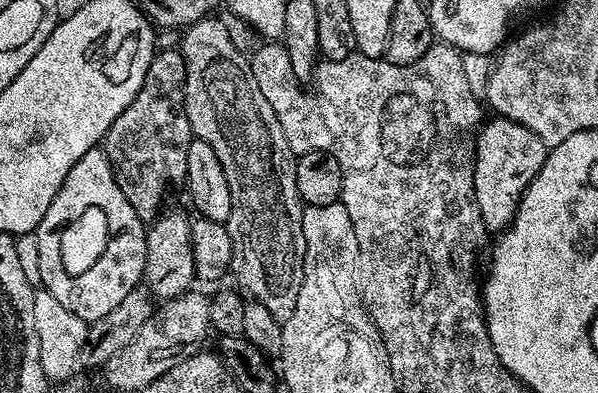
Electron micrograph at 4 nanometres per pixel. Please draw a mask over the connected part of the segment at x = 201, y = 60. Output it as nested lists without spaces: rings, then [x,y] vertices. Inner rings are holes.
[[[205,17],[199,19],[185,30],[188,32],[184,35],[182,54],[184,56],[184,64],[186,65],[186,81],[184,82],[184,108],[186,109],[186,117],[192,126],[193,136],[206,141],[206,145],[210,145],[210,149],[214,149],[214,154],[218,157],[218,161],[222,161],[222,173],[226,173],[226,185],[230,185],[232,208],[230,209],[230,217],[226,226],[232,238],[232,267],[234,268],[234,275],[236,271],[237,281],[241,283],[239,286],[255,302],[264,305],[276,320],[283,321],[290,317],[290,313],[294,313],[294,305],[298,301],[298,289],[302,289],[304,258],[306,257],[306,237],[302,233],[304,207],[300,202],[300,194],[298,193],[298,185],[296,184],[296,159],[290,149],[290,145],[286,141],[286,137],[282,133],[282,125],[278,125],[278,117],[274,113],[274,109],[270,109],[270,101],[266,101],[266,97],[262,97],[262,89],[258,89],[258,81],[252,72],[249,56],[247,54],[243,55],[236,48],[236,43],[232,40],[231,33],[214,18]]]

